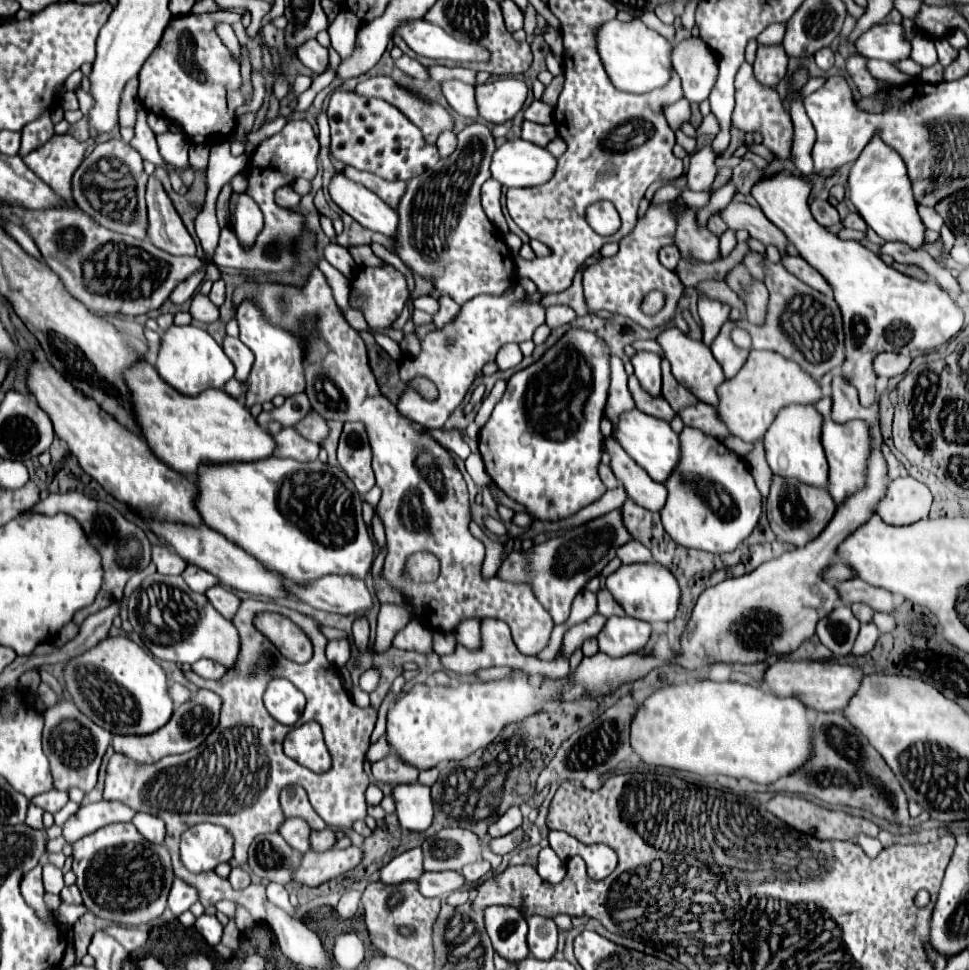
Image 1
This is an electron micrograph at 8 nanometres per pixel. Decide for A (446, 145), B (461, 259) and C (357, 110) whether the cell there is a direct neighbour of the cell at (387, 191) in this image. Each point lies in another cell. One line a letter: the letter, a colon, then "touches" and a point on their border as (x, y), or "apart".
A: apart
B: touches (402, 195)
C: touches (375, 174)

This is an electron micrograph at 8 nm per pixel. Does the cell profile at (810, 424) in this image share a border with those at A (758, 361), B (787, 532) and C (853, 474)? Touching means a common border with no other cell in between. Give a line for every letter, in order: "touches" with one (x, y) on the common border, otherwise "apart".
A: touches (781, 409)
B: touches (799, 480)
C: touches (825, 453)

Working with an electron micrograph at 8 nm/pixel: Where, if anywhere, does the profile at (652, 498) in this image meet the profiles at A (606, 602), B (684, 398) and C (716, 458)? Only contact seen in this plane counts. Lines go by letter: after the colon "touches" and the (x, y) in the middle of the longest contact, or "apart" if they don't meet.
A: apart
B: apart
C: touches (666, 496)

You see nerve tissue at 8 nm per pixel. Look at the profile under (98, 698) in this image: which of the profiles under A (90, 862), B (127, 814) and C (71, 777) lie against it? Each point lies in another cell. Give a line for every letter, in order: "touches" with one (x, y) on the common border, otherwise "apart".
A: apart
B: apart
C: touches (87, 716)

